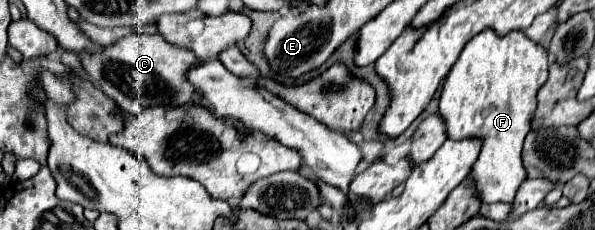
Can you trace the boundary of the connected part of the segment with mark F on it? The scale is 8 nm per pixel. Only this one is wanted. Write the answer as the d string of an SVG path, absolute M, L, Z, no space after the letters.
M492 29L478 33L466 43L458 61L450 69L440 93L438 113L446 123L448 139L482 141L482 151L468 175L474 181L474 191L482 203L498 203L498 201L512 203L520 183L526 179L520 151L522 151L522 141L530 131L532 111L536 111L536 91L546 83L546 79L548 79L546 51L540 45L536 45L532 39L528 39L522 31L512 31L502 39L498 39L498 35Z

